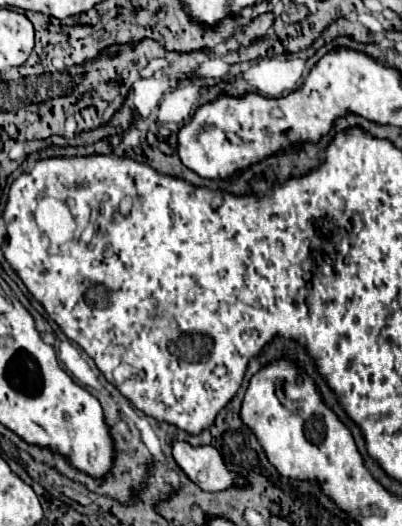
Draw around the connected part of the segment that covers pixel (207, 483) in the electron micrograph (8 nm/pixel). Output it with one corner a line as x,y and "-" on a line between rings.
173,442
171,454
183,474
201,490
219,492
231,486
245,484
245,478
225,470
223,458
213,446
191,446
187,442

